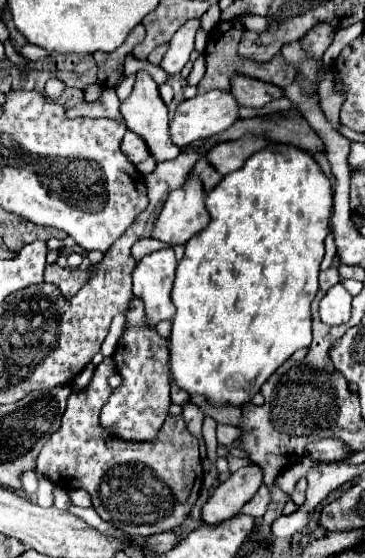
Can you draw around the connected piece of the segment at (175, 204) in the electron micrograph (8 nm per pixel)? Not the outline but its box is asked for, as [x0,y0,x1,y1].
[151,179,209,245]

